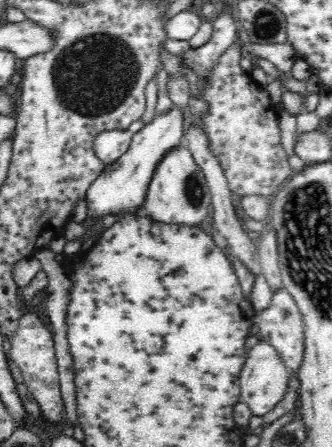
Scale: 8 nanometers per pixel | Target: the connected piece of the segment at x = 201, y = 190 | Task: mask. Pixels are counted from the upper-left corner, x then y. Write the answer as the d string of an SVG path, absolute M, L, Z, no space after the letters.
M178 146L164 156L149 185L143 213L154 222L176 224L178 227L196 228L207 222L212 215L211 192L189 150Z

